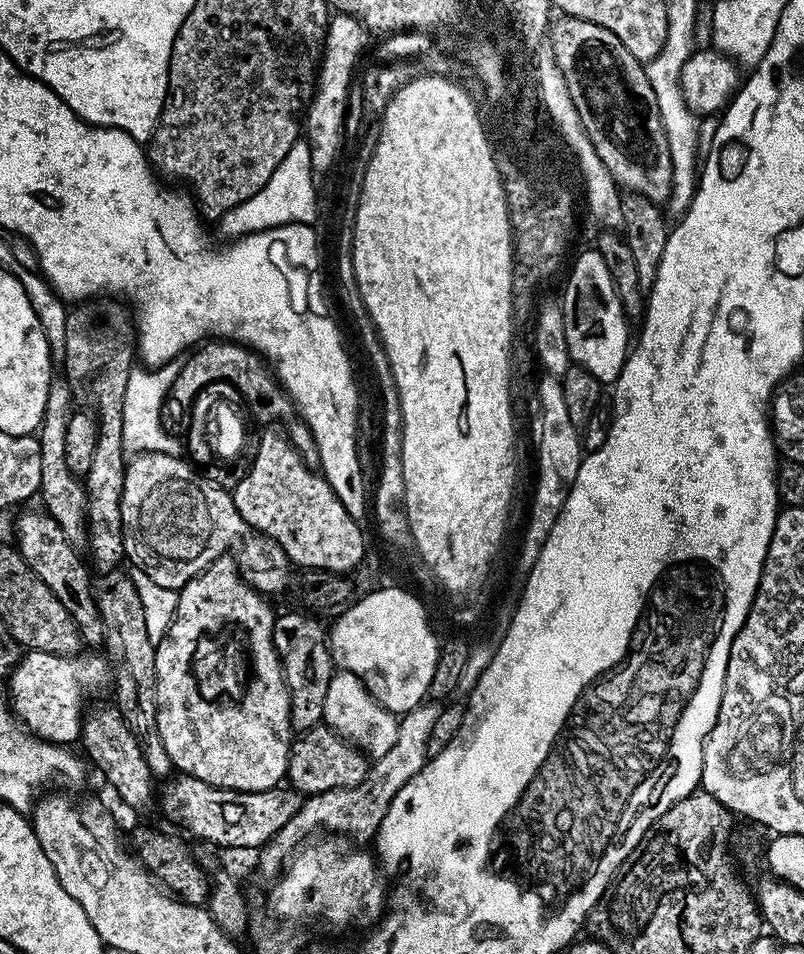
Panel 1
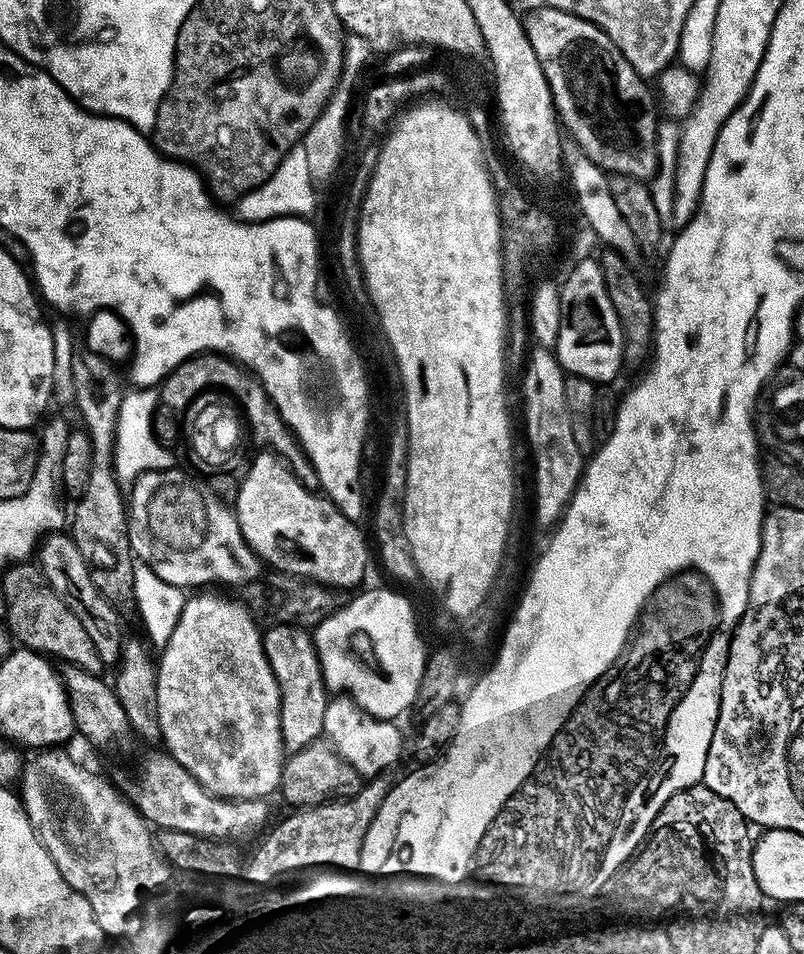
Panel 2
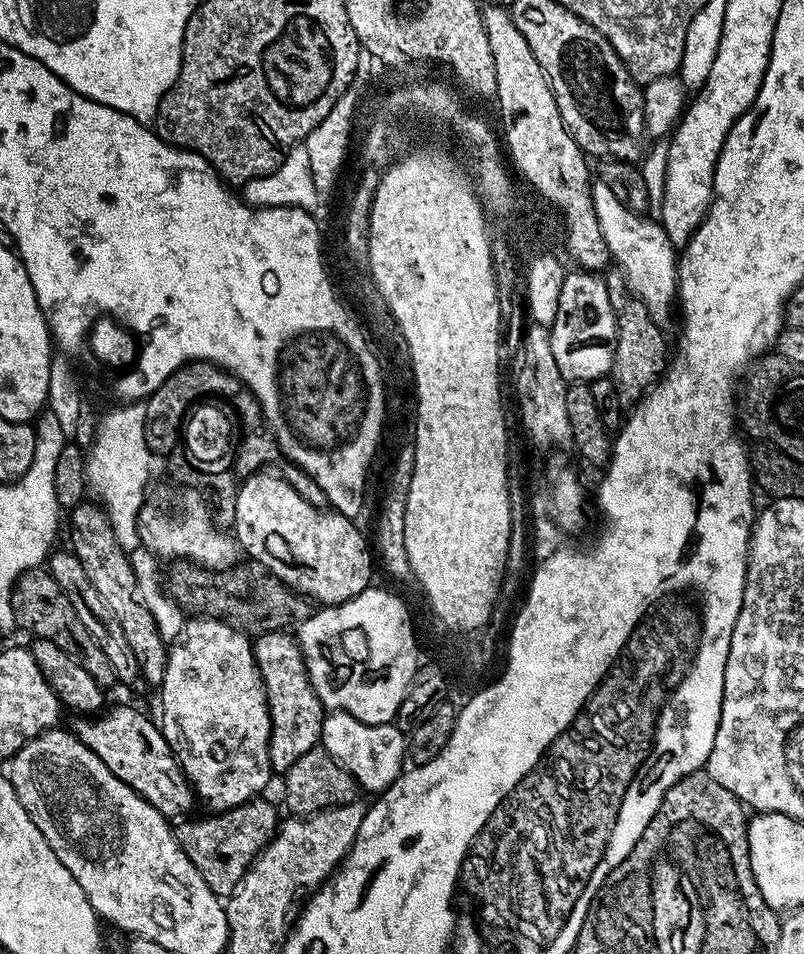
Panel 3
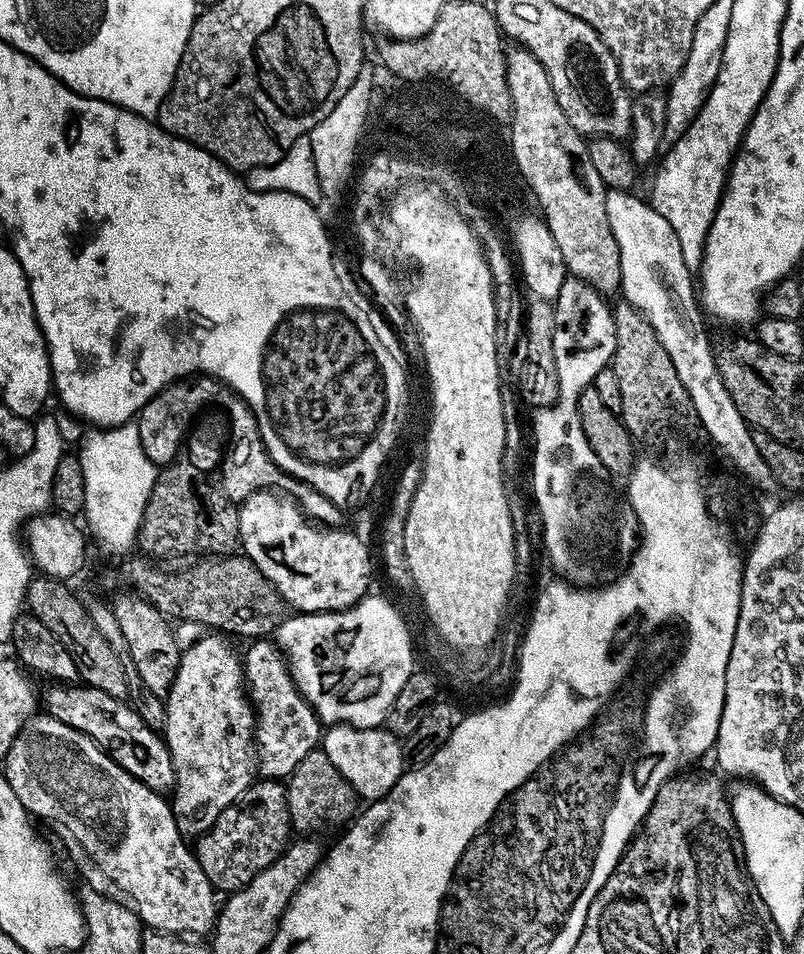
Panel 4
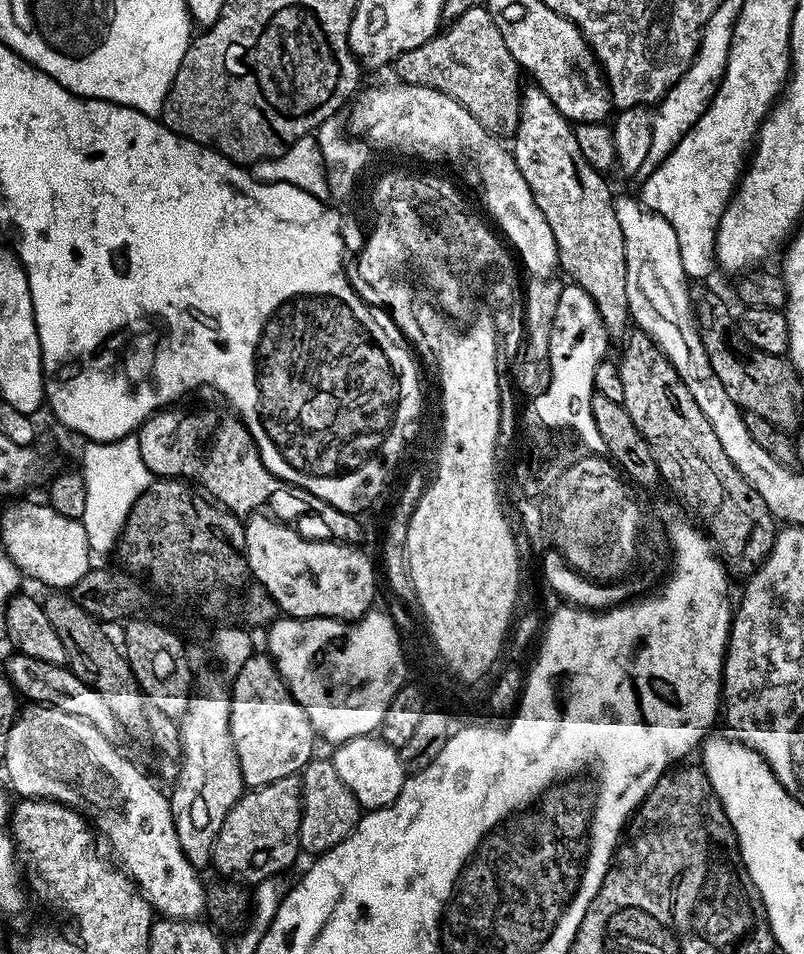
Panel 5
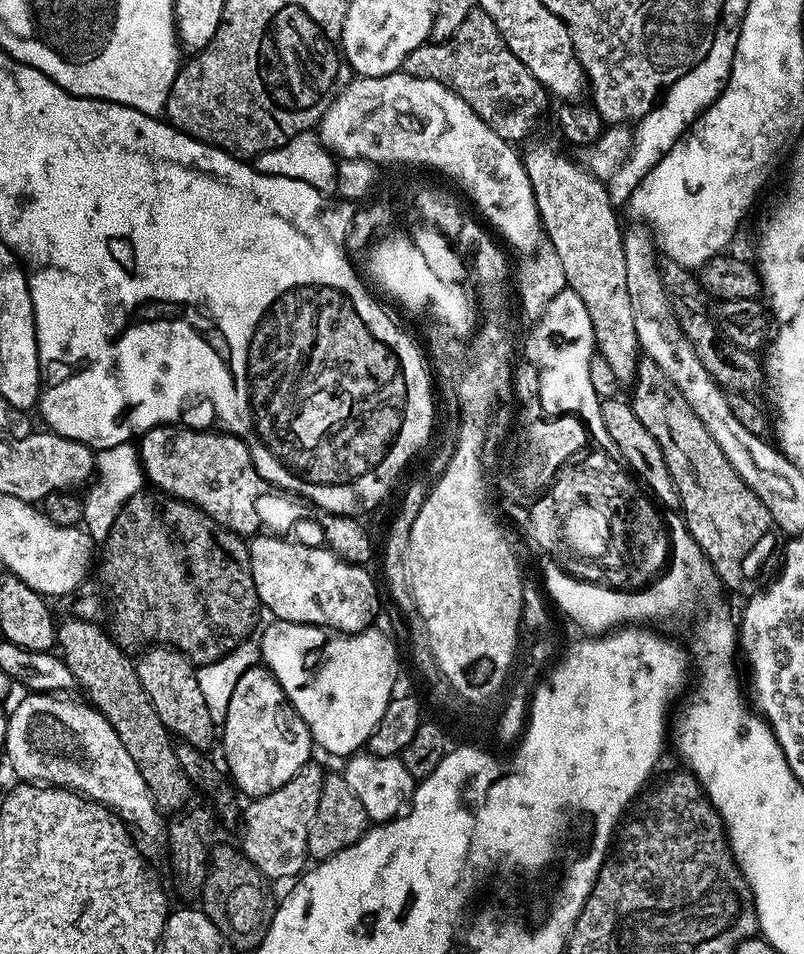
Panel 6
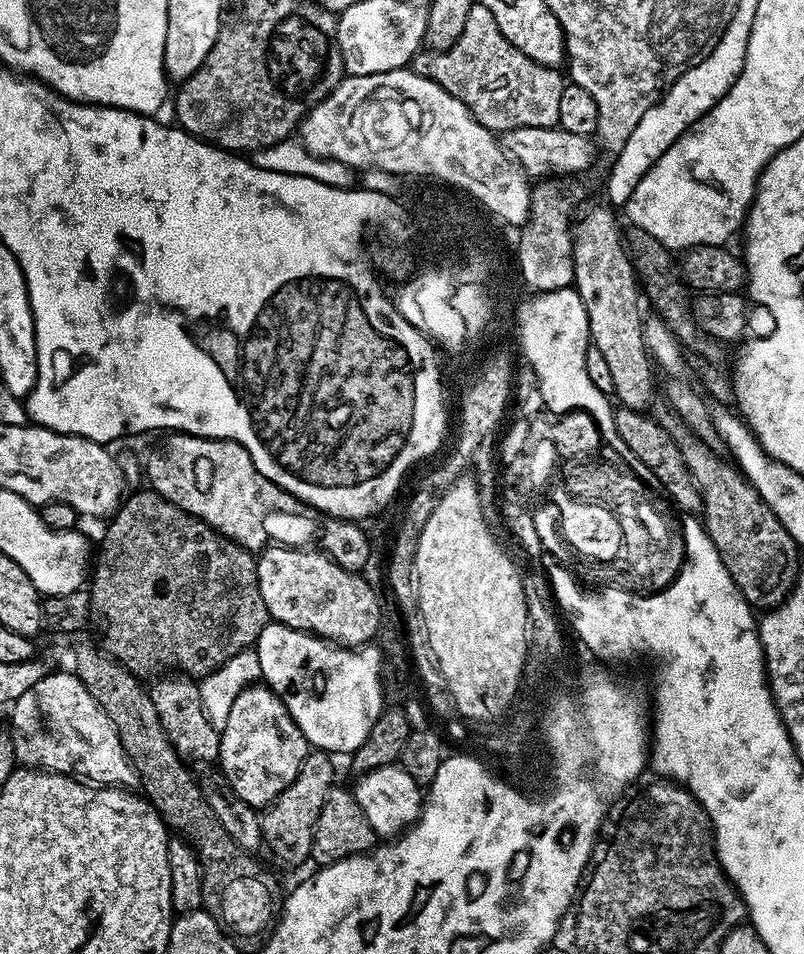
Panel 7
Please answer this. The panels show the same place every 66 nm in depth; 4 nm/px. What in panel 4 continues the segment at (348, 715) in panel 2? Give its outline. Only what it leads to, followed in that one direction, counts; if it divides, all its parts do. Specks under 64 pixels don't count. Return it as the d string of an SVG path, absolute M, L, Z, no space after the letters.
M349 724L331 725L323 733L322 751L330 762L338 769L338 774L350 782L361 801L381 800L398 782L400 775L406 770L406 757L401 741L387 727L355 728Z

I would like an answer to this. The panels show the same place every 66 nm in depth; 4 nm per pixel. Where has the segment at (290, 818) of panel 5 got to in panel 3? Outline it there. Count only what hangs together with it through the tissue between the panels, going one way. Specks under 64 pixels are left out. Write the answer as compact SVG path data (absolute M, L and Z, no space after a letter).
M253 798L245 804L237 804L227 812L209 815L209 820L196 820L193 824L180 822L175 825L176 841L186 858L190 858L194 866L198 866L198 874L206 878L210 890L214 890L221 898L231 896L233 887L276 834L276 808L264 799Z

